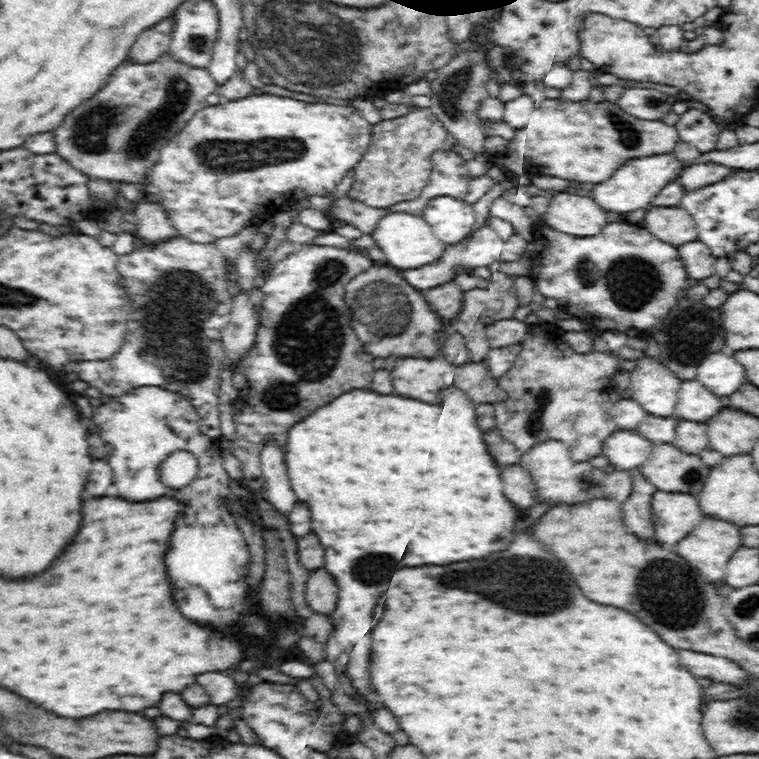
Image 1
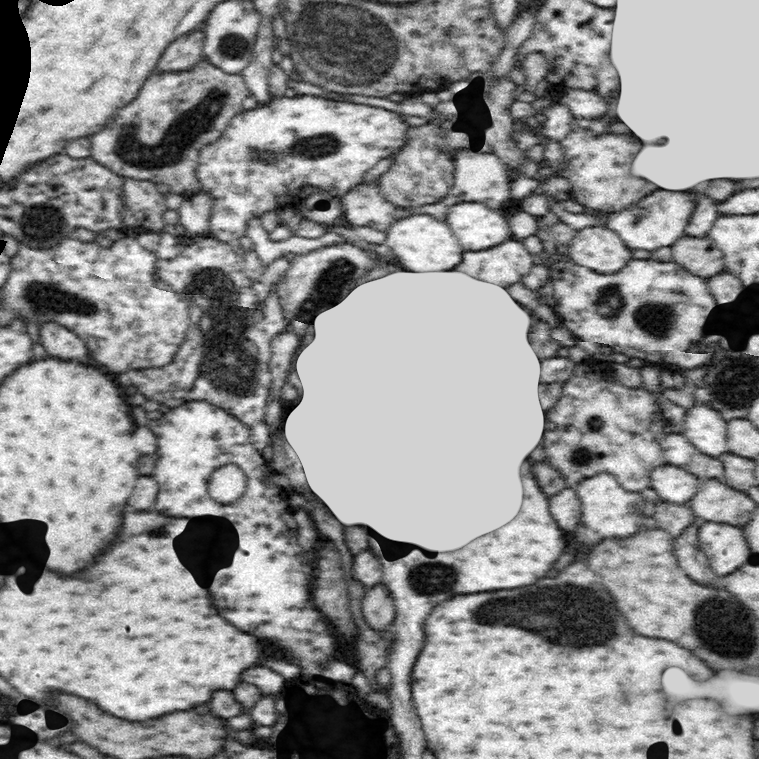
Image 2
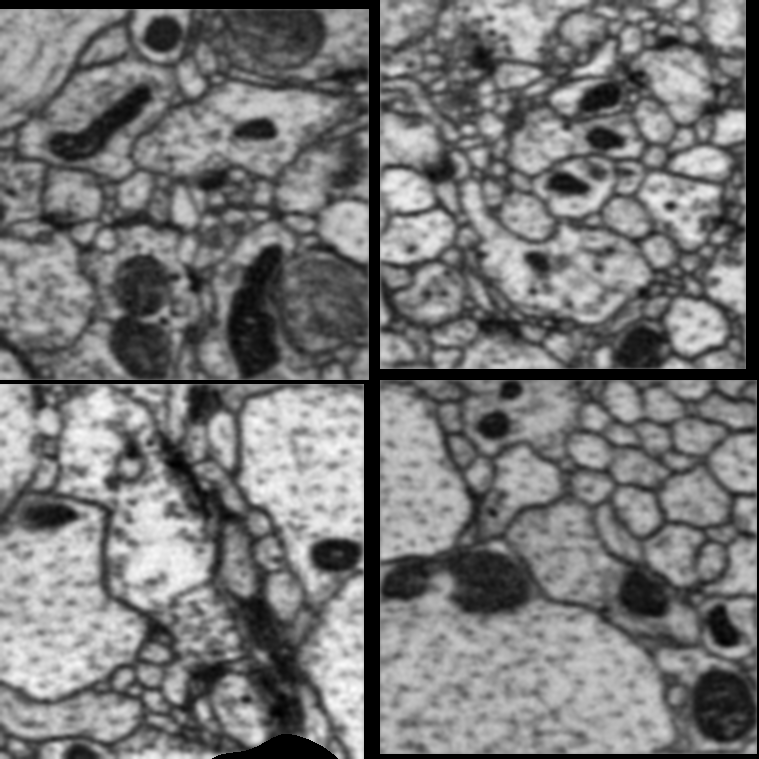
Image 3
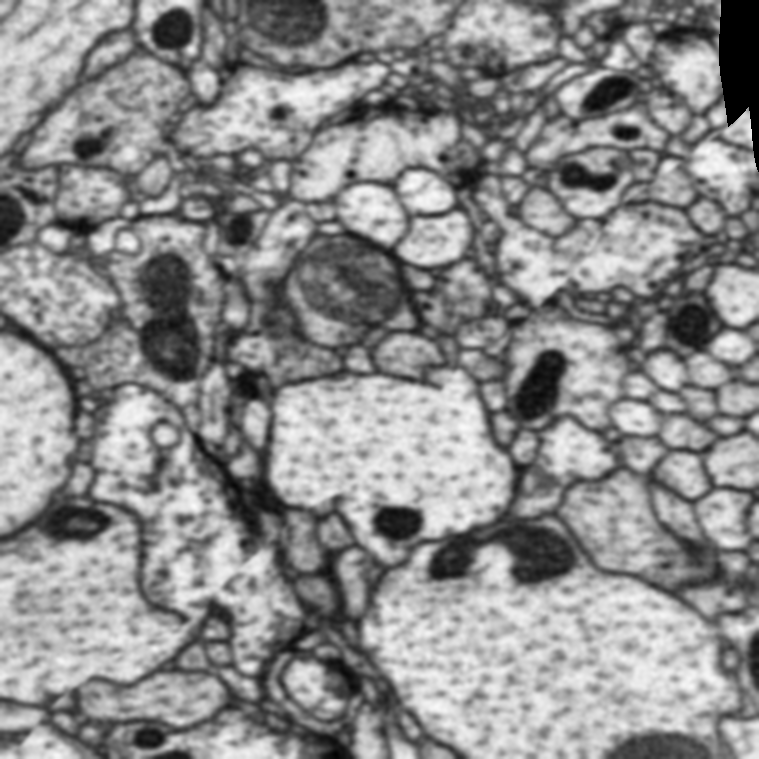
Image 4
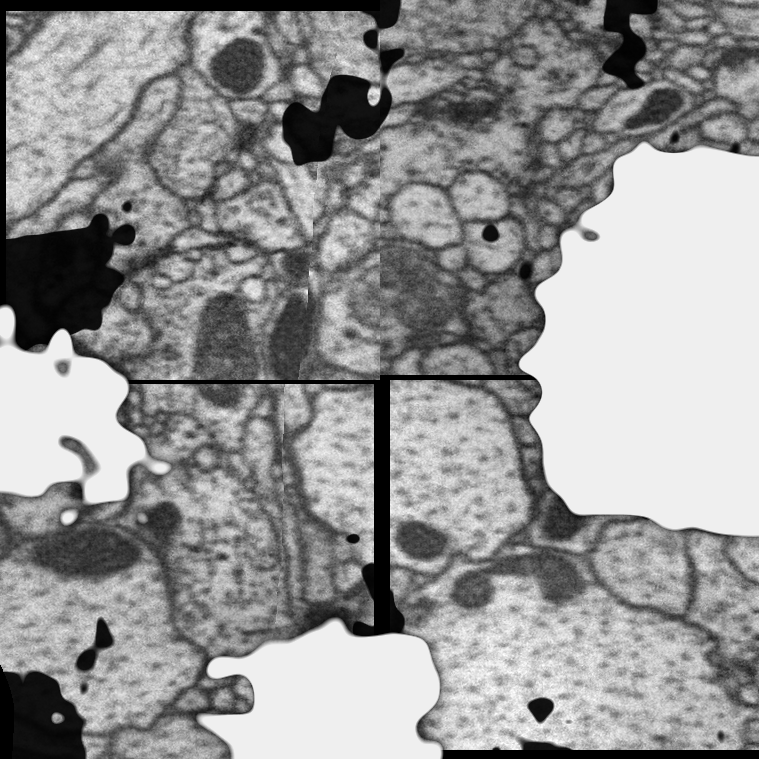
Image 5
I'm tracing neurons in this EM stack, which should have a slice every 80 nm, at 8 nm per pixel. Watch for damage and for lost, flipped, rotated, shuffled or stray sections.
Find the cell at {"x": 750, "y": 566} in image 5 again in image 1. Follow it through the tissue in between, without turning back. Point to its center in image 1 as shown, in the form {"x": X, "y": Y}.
{"x": 711, "y": 545}

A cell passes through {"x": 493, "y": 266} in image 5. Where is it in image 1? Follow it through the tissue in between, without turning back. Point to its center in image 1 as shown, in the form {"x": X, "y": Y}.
{"x": 485, "y": 246}

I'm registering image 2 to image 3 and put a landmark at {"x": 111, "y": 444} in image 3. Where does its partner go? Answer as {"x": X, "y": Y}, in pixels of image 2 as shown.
{"x": 209, "y": 465}

